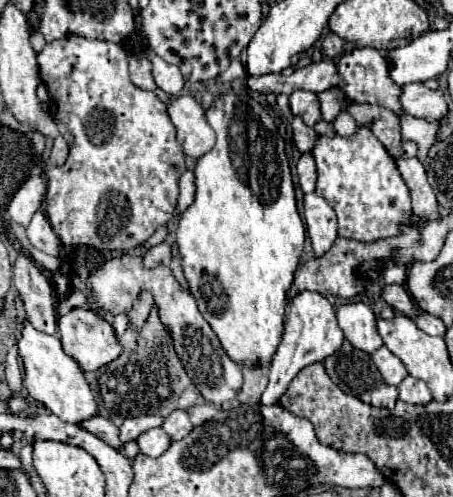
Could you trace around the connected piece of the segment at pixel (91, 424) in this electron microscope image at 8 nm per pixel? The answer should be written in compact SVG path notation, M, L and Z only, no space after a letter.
M94 415L94 417L86 419L86 421L82 421L80 427L86 429L86 431L90 431L90 433L94 433L96 437L100 437L102 441L106 441L108 445L112 445L112 447L116 447L116 449L122 447L120 439L118 439L118 427L116 427L112 421L104 419L104 417Z

